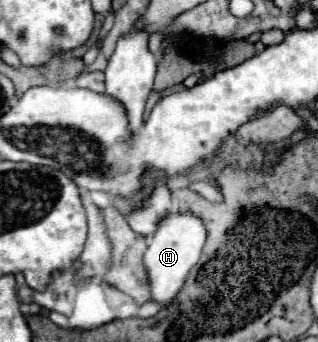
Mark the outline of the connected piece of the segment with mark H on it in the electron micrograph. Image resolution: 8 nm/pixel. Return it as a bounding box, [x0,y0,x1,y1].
[145,211,205,305]

